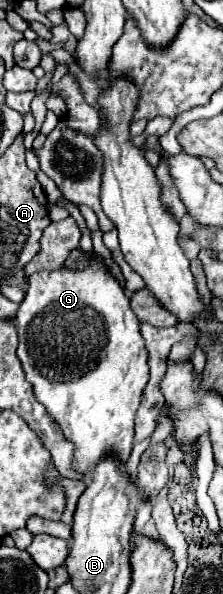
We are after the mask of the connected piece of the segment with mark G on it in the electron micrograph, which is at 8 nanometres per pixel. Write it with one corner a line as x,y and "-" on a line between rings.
88,251
84,255
90,259
86,269
74,271
62,265
54,271
38,271
30,275
26,297
16,313
20,339
18,357
26,371
26,379
32,383
36,399
56,419
66,439
76,445
74,469
78,473
88,473
110,449
118,451
122,463
130,457
134,415
150,377
148,351
144,347
144,337
140,335
140,321
130,307
130,297
98,253

